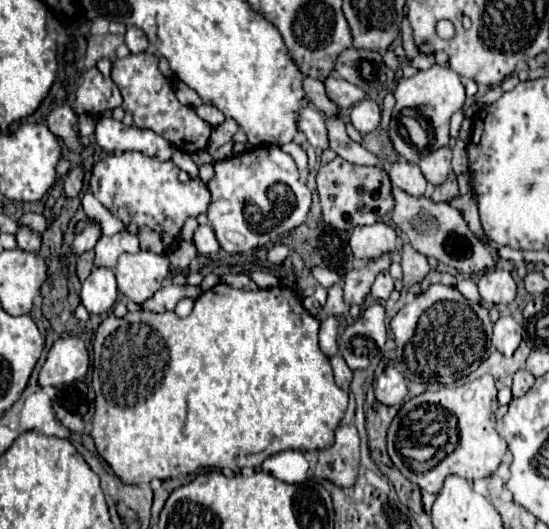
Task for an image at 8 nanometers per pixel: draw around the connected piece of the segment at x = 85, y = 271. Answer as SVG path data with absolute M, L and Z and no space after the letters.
M92 249L88 253L82 253L76 261L76 275L80 281L84 281L88 275L90 275L90 269L94 267L94 253Z

